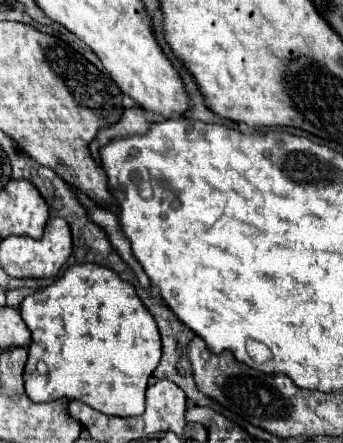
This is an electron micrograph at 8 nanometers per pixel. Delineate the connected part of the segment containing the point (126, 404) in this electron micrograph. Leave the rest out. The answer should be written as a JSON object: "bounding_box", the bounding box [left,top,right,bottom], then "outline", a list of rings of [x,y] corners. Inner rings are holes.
{"bounding_box":[21,264,161,416],"outline":[[[75,264],[57,282],[27,296],[21,304],[21,316],[31,332],[23,378],[25,392],[33,402],[75,398],[107,416],[143,414],[147,380],[161,360],[161,336],[151,312],[143,306],[129,282],[105,266]]]}

